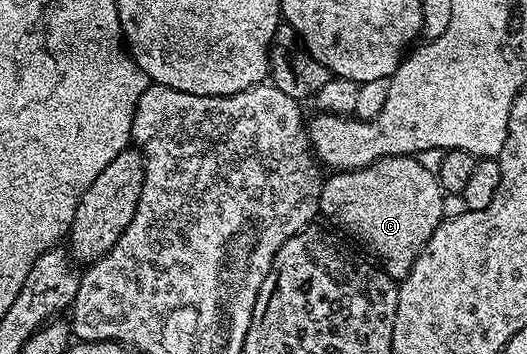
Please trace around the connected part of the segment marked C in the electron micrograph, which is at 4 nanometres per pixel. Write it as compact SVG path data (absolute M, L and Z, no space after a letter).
M415 155L405 157L381 157L372 165L360 169L335 171L324 180L323 190L319 196L319 212L325 218L336 221L340 230L348 229L361 244L362 248L383 268L395 282L404 281L417 259L417 255L429 243L433 231L445 219L443 200L445 194L439 186L439 178L422 165Z

